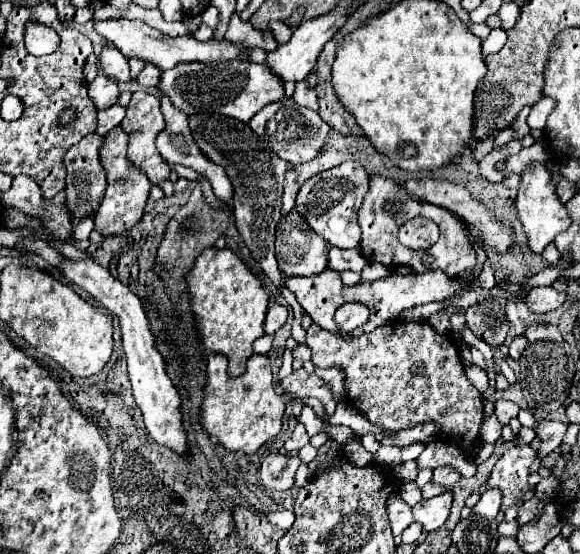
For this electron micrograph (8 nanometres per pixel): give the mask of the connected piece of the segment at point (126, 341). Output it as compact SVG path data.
M65 259L61 273L71 281L73 285L83 287L95 301L99 301L105 309L109 309L113 315L117 315L119 325L121 325L121 341L123 341L123 351L127 357L127 367L129 367L129 379L133 385L133 397L137 407L143 413L143 421L147 427L147 433L163 447L169 447L171 451L183 455L187 461L191 461L189 455L189 443L187 443L187 433L183 427L183 411L181 411L181 397L177 389L173 387L171 379L165 373L165 363L159 351L155 349L153 335L149 331L149 321L147 313L139 301L139 297L121 281L111 277L111 273L101 267L95 259L85 259L85 261L73 261Z

